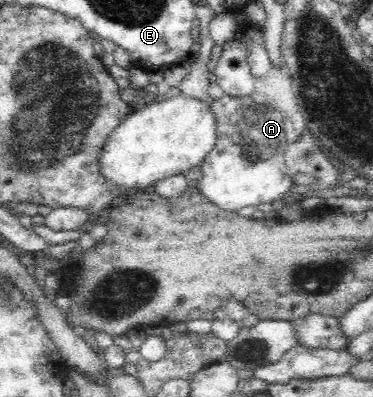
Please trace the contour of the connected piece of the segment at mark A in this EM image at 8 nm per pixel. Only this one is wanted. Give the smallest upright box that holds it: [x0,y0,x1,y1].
[198,64,305,212]

